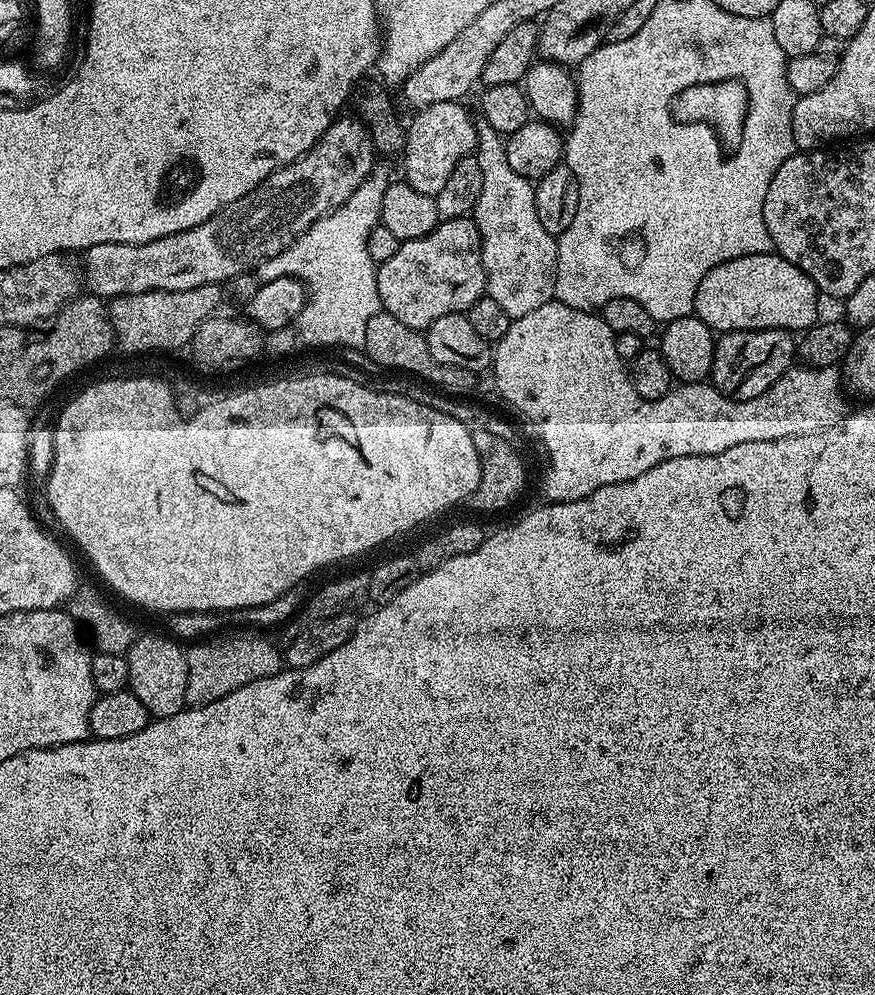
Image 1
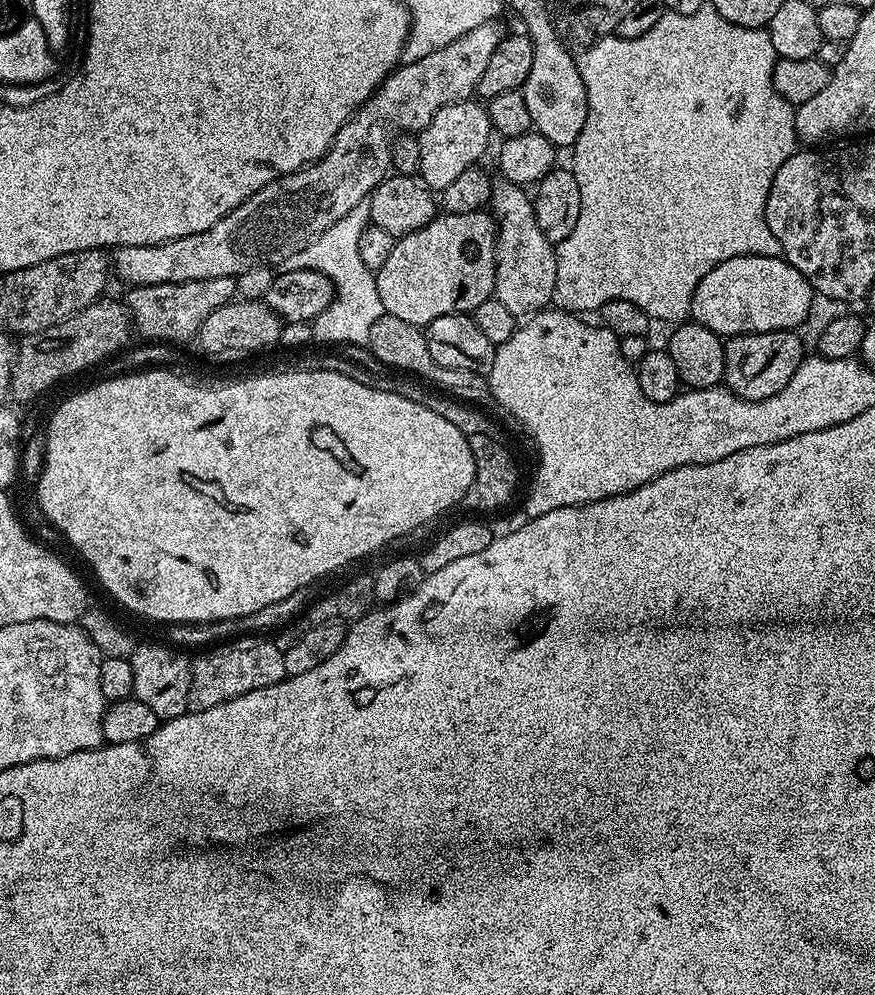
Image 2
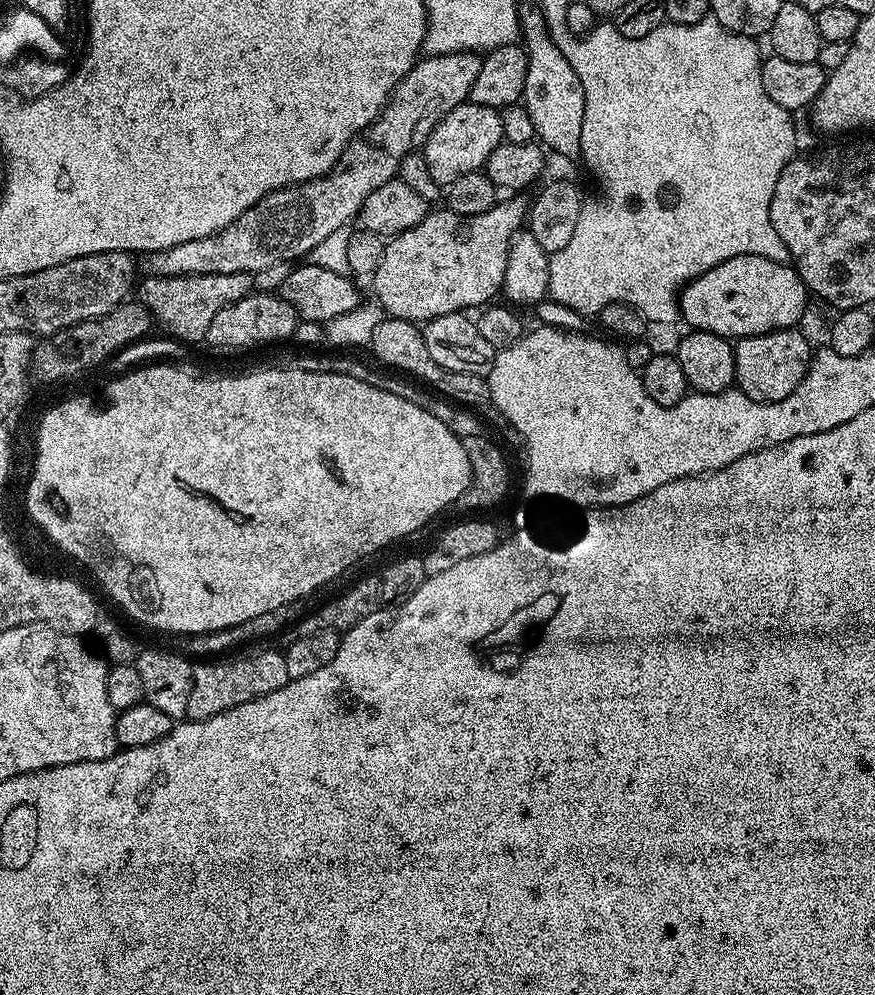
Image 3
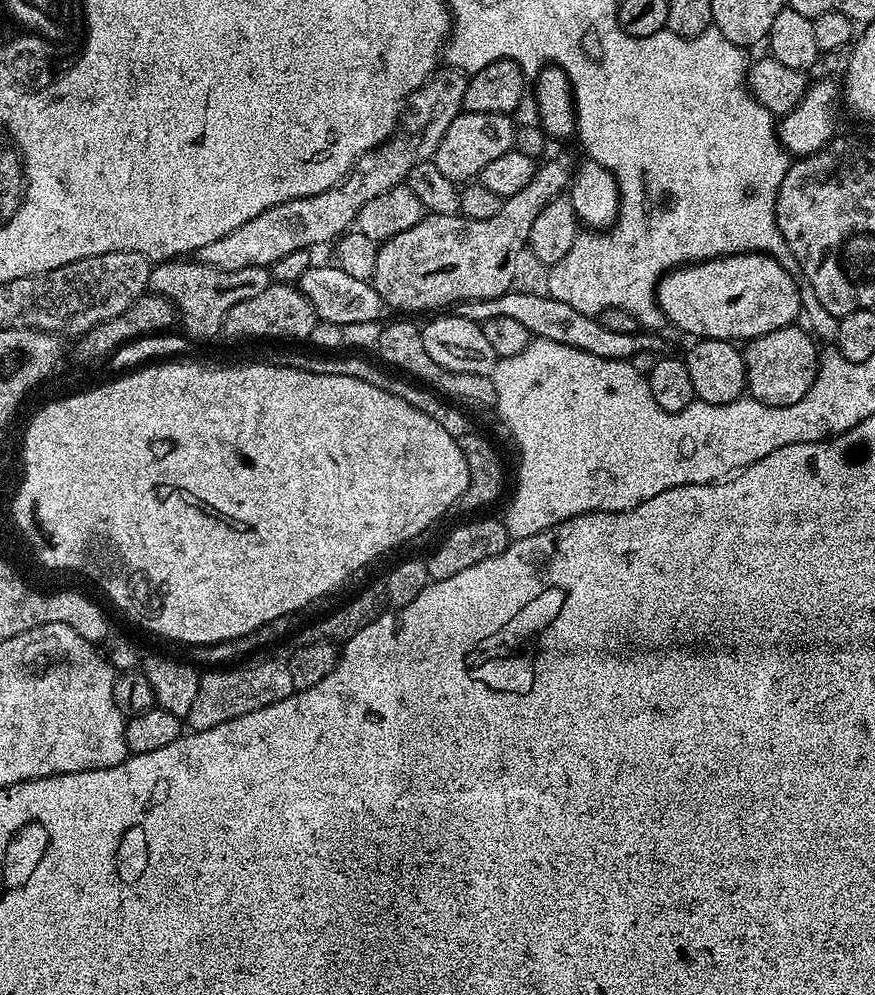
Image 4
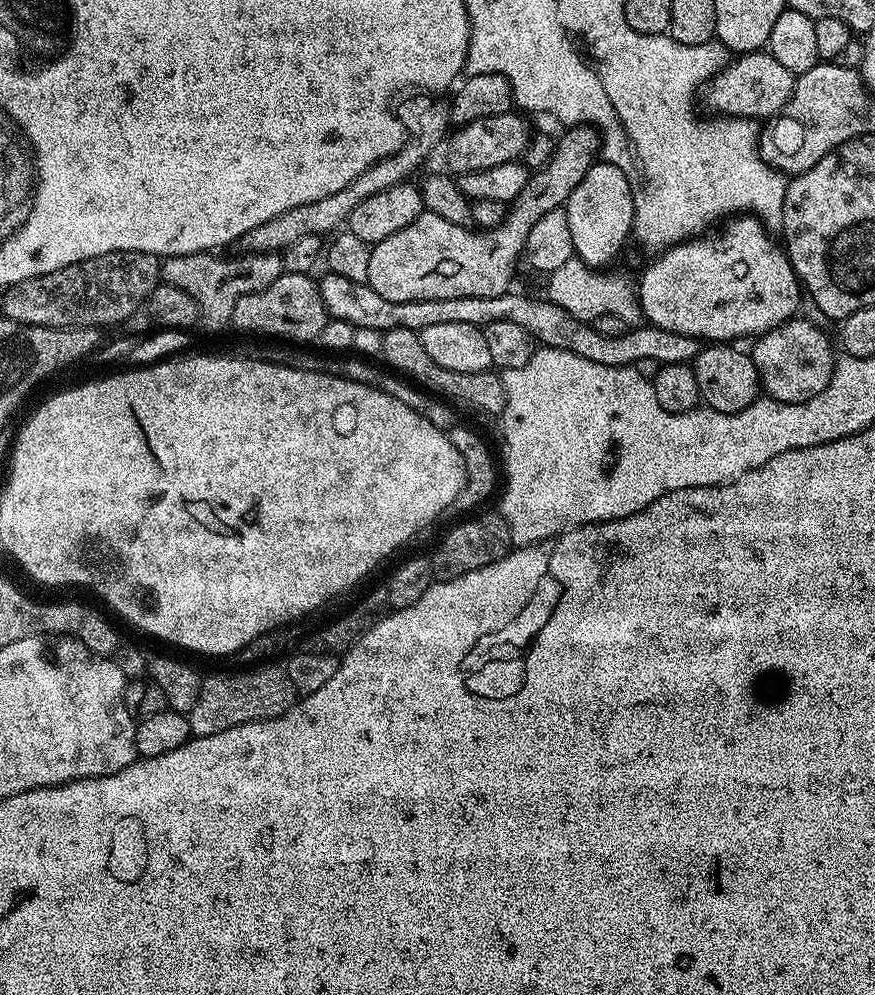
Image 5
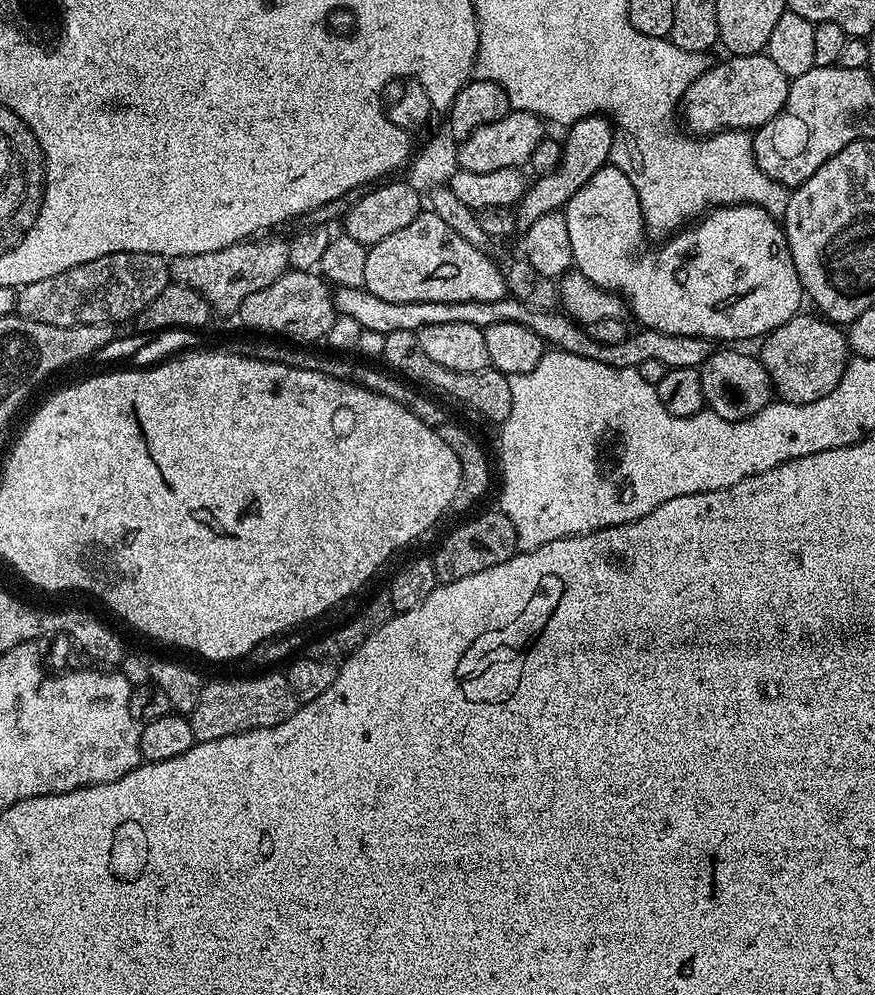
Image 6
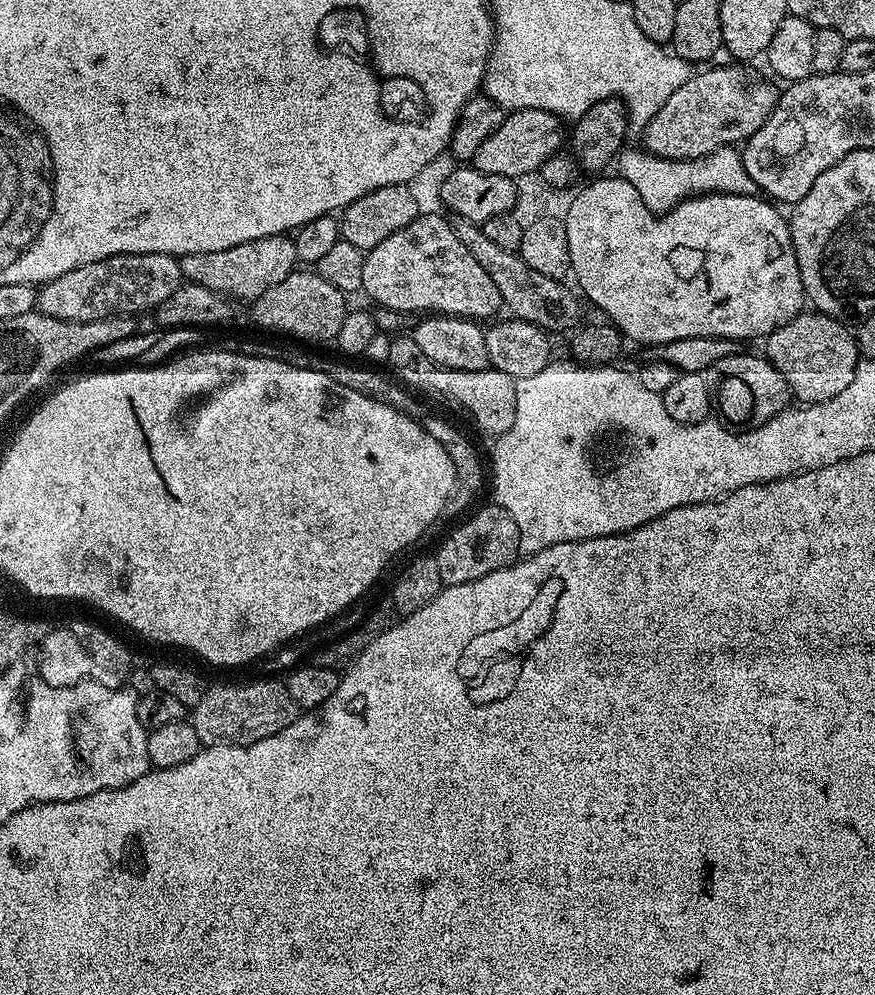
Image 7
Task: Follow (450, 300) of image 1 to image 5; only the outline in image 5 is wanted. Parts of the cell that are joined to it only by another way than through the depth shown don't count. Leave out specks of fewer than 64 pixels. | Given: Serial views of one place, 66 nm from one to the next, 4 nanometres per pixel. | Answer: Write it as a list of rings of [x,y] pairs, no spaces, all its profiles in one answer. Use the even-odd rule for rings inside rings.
[[[578,124],[564,130],[555,141],[546,166],[529,175],[518,198],[508,204],[506,218],[498,226],[477,230],[472,226],[446,222],[425,210],[410,226],[371,245],[368,284],[390,298],[390,302],[418,302],[430,298],[494,298],[509,291],[516,259],[521,259],[530,238],[530,226],[550,210],[568,203],[574,186],[582,182],[586,170],[597,163],[602,152],[602,136],[597,129]]]

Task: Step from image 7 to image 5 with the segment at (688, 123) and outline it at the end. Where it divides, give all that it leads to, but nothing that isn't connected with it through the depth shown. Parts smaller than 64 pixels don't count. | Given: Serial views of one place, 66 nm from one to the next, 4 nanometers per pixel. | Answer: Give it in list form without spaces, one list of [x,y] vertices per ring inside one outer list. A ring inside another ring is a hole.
[[[767,50],[745,52],[733,59],[727,68],[712,78],[712,102],[722,114],[742,116],[745,118],[775,118],[790,102],[792,91],[796,85],[796,76],[778,58],[774,58]]]

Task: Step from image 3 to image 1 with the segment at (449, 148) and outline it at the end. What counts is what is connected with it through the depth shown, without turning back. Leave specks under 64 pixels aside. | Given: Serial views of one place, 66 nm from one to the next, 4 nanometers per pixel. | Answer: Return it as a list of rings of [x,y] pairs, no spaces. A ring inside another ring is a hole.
[[[458,100],[450,102],[434,102],[434,106],[419,109],[416,116],[406,128],[406,146],[402,153],[404,160],[403,179],[414,190],[427,196],[435,196],[442,190],[450,174],[454,174],[454,166],[462,162],[462,158],[473,155],[476,150],[476,134],[478,124],[472,121],[465,105]]]

